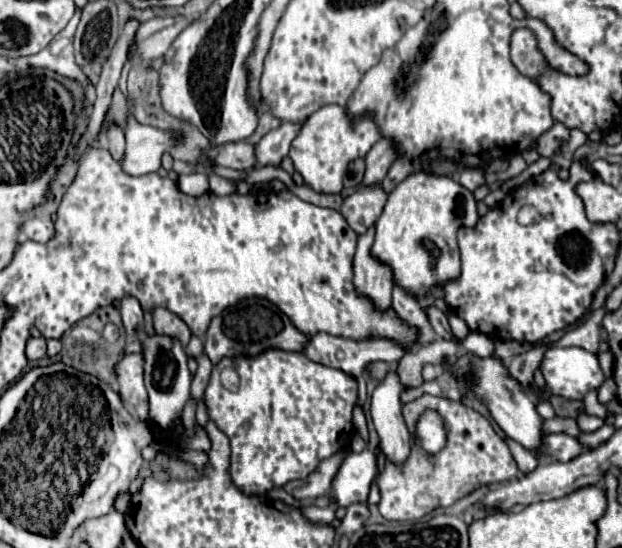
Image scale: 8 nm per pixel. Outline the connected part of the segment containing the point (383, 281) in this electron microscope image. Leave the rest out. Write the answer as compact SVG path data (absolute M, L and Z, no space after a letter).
M371 226L365 234L359 236L357 252L355 252L355 260L353 260L353 268L355 268L353 284L355 284L357 292L369 296L377 308L389 308L393 272L391 272L391 266L379 262L371 254L373 236L375 236L375 226Z

